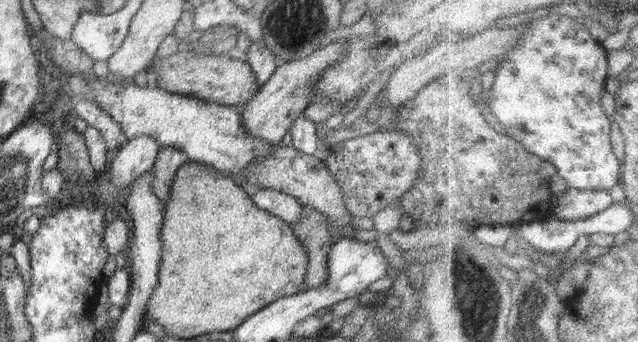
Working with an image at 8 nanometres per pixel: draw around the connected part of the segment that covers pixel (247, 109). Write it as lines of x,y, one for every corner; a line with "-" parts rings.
335,42
329,47
315,50
306,58
292,61
284,61
279,64
273,77
263,84
257,95
246,105
239,106
241,122
245,130
257,138
263,138
264,142
275,146
282,144
282,138
289,132
289,128
302,114
306,106
311,102
312,86
316,85
316,79
327,68
332,68
344,54
346,43

